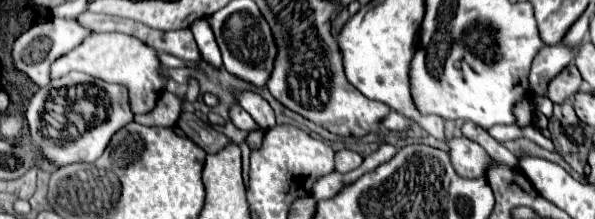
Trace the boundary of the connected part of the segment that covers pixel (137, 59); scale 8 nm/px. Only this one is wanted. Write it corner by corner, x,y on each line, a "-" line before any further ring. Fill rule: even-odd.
120,32
90,34
78,48
64,54
62,58
58,58
52,64
50,76
58,78
58,76
64,76
70,70
86,72
86,74
90,74
94,78
100,78
104,82
124,84
130,92
130,104
134,108
134,114
152,112
160,92
166,86
166,80
160,76
162,74
162,64
158,60
156,50
150,48
148,44
144,44
142,40
138,40
130,34
120,34
-
144,92
146,92
146,100
144,100

